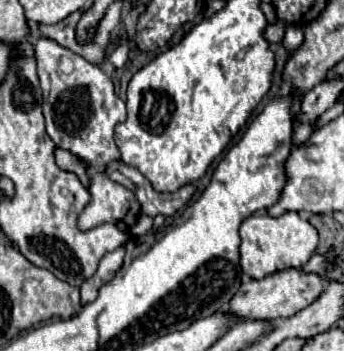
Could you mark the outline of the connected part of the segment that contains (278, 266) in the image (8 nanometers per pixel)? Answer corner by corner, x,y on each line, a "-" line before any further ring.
259,211
247,217
241,227
241,269
245,275
253,279
263,279
283,269
303,267
315,253
319,245
317,229
305,221
299,213
283,213
281,217
269,217
267,213

